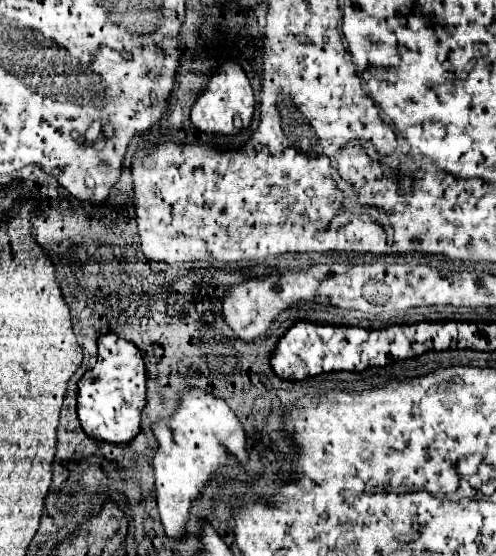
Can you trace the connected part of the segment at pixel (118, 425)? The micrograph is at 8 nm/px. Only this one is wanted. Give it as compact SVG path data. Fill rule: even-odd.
M116 334L100 336L98 362L78 382L78 418L84 432L92 438L114 444L132 442L136 434L140 434L142 410L148 394L146 382L148 372L138 346Z

